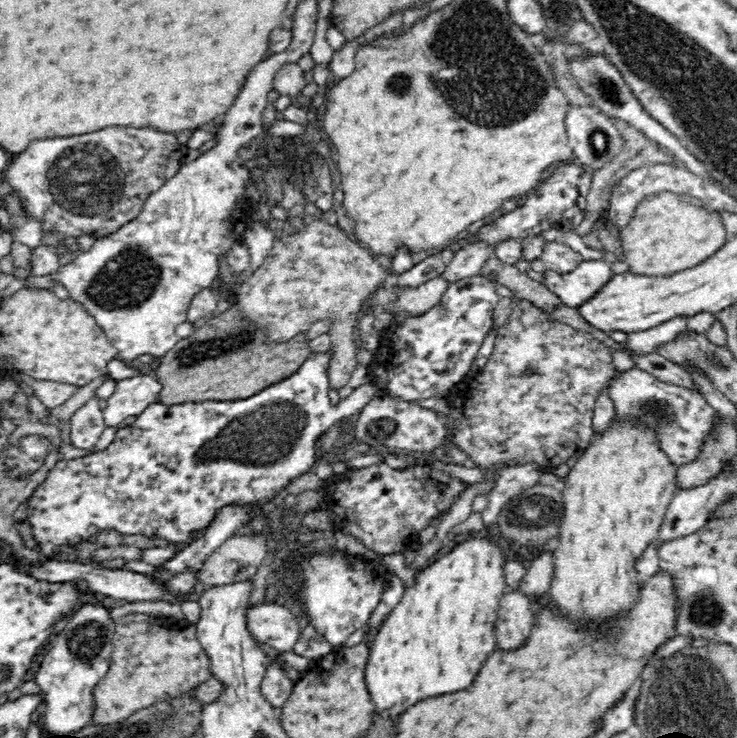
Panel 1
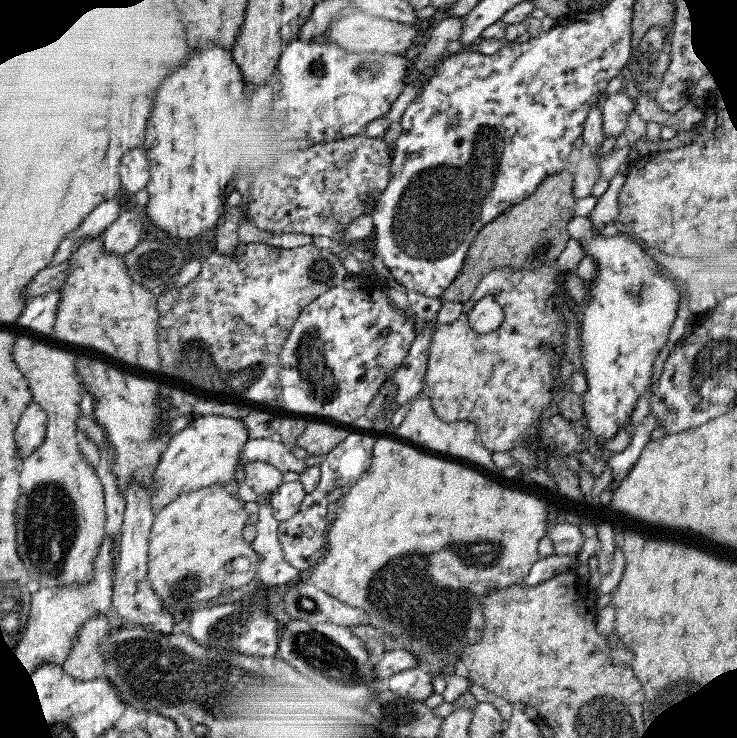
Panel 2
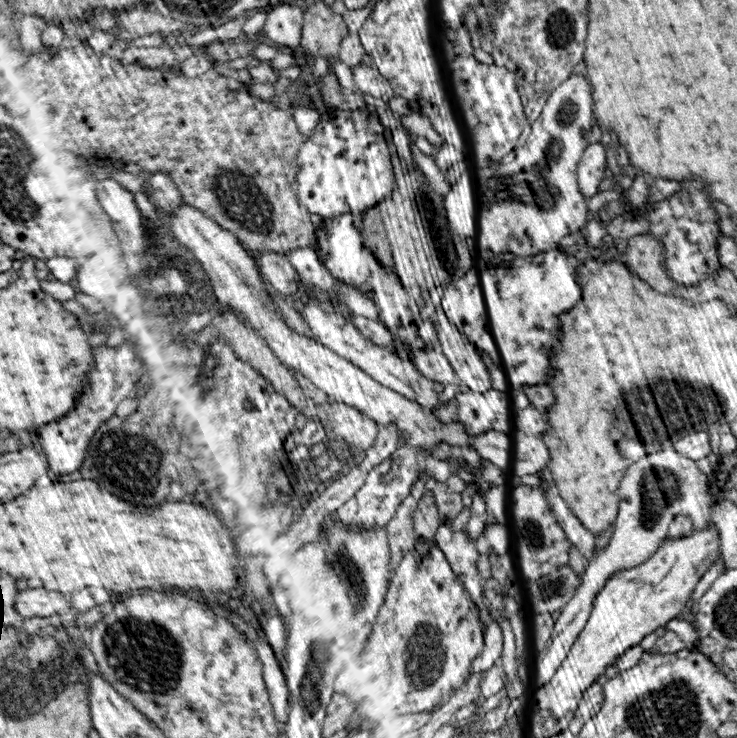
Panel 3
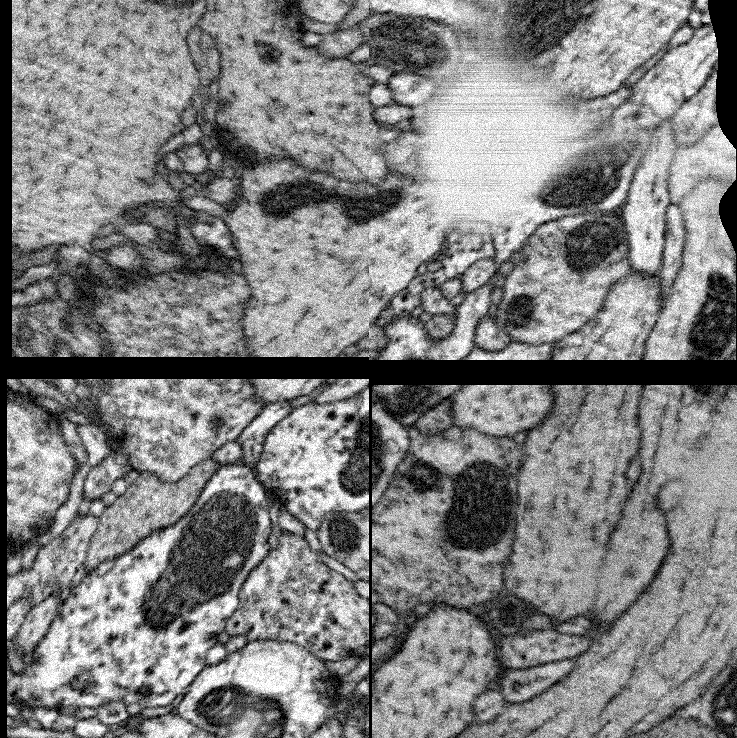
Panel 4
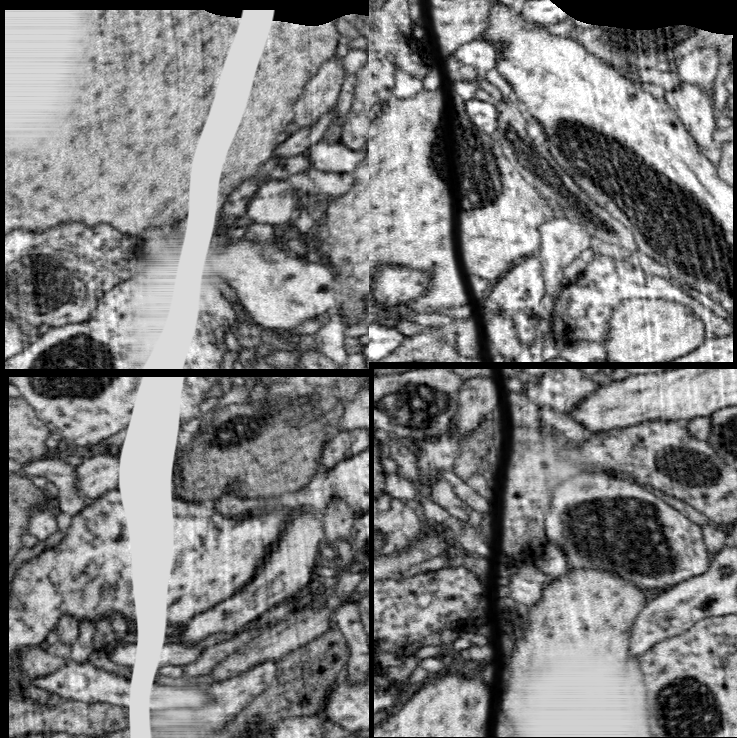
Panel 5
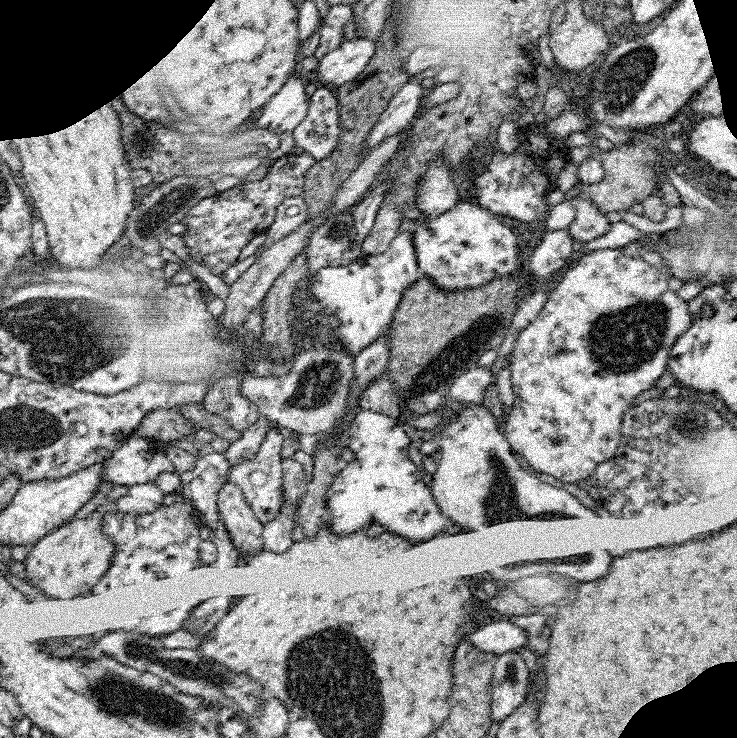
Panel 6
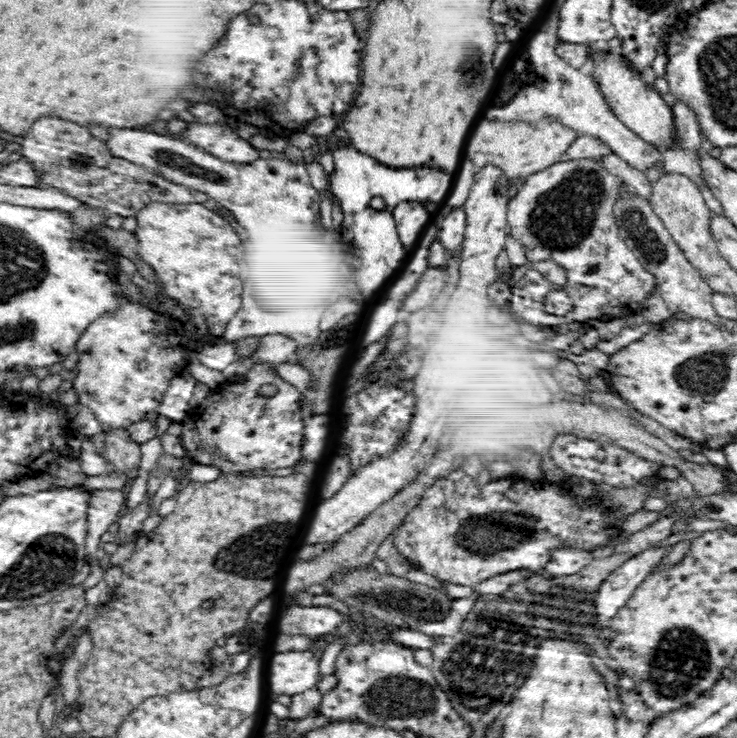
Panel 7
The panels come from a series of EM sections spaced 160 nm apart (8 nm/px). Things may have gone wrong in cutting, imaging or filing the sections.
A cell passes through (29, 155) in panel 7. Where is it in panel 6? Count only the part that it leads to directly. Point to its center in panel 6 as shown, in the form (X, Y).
(676, 456)

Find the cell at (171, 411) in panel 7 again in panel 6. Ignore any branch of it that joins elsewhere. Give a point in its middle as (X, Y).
(555, 247)

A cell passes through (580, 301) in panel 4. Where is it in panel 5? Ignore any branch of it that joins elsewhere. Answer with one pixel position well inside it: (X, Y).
(643, 333)

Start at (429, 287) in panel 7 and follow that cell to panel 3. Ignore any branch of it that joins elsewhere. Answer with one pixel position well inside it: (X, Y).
(468, 368)

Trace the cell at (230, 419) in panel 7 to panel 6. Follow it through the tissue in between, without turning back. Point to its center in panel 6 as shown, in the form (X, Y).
(466, 245)

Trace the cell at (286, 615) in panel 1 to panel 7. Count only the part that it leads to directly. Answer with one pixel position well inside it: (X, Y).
(289, 673)

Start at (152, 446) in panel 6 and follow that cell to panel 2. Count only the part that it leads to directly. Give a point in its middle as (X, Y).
(270, 450)

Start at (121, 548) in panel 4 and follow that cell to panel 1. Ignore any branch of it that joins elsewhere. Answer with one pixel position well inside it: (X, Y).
(225, 360)

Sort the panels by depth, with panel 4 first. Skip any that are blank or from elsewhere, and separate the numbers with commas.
4, 2, 1, 5, 6, 3, 7

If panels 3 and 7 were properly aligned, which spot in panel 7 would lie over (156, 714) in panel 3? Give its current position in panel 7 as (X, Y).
(736, 645)

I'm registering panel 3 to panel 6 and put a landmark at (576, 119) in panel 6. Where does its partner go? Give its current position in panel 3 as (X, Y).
(218, 25)

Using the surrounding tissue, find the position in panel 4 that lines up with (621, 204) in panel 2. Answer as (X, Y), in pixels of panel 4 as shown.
(73, 485)

